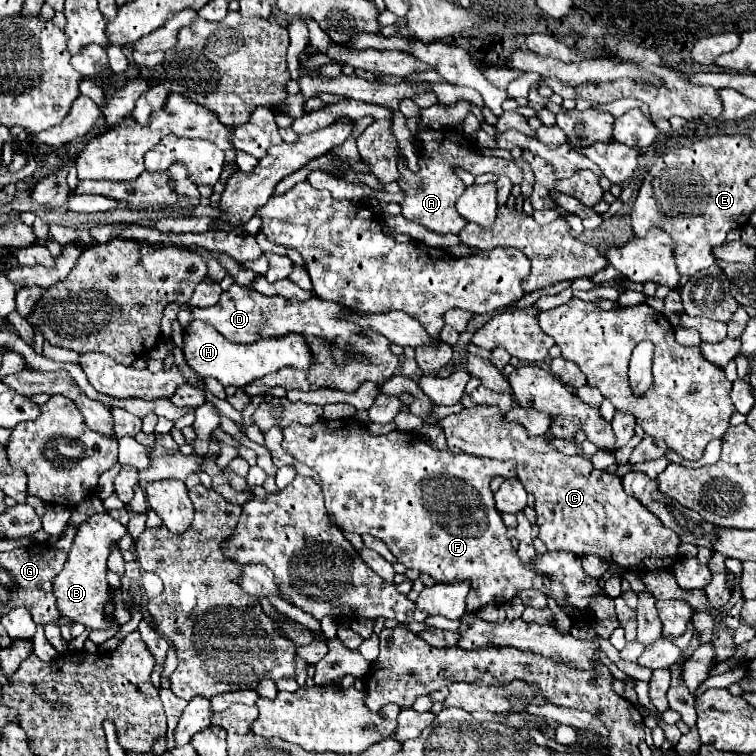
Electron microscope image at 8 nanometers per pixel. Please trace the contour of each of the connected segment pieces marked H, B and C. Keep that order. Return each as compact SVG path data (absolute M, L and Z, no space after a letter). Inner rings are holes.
M192 322L186 328L184 338L184 356L192 370L196 370L200 376L216 378L224 386L246 386L270 372L276 372L280 368L296 368L296 370L310 370L314 364L310 342L304 334L282 334L278 338L262 338L252 344L236 344L228 342L218 330L204 322Z
M106 512L90 516L76 532L72 548L68 552L68 560L62 572L54 578L52 590L56 596L56 606L60 616L68 618L74 624L82 624L92 630L110 630L114 618L106 614L106 604L110 600L110 584L106 580L106 558L110 554L110 544L124 536L126 528L112 520Z
M472 406L464 408L458 414L446 416L438 420L442 430L446 432L446 442L452 452L466 452L472 456L486 456L494 460L512 460L516 462L518 480L524 484L528 492L534 494L534 510L538 518L540 534L538 538L546 544L548 550L570 550L576 556L594 554L602 560L608 560L622 570L670 570L678 560L678 544L680 538L674 530L666 528L646 506L642 506L636 498L628 496L620 484L620 478L600 472L592 466L592 462L584 456L564 456L548 446L548 438L536 436L530 438L520 424L504 422L502 412L496 406Z

